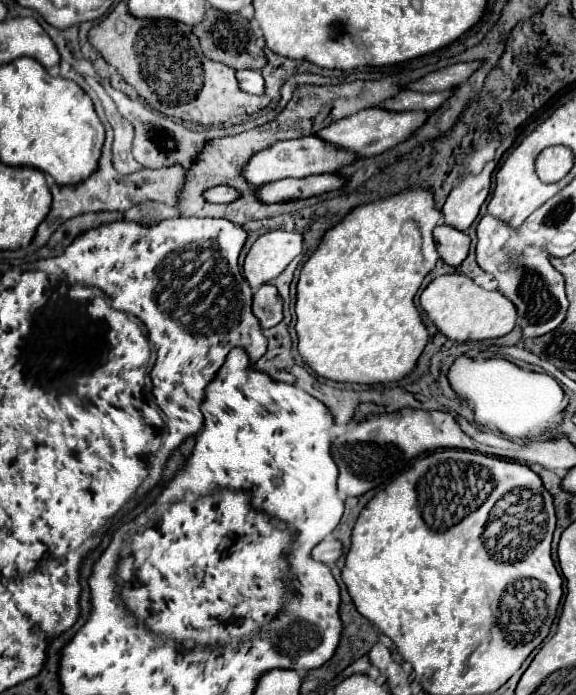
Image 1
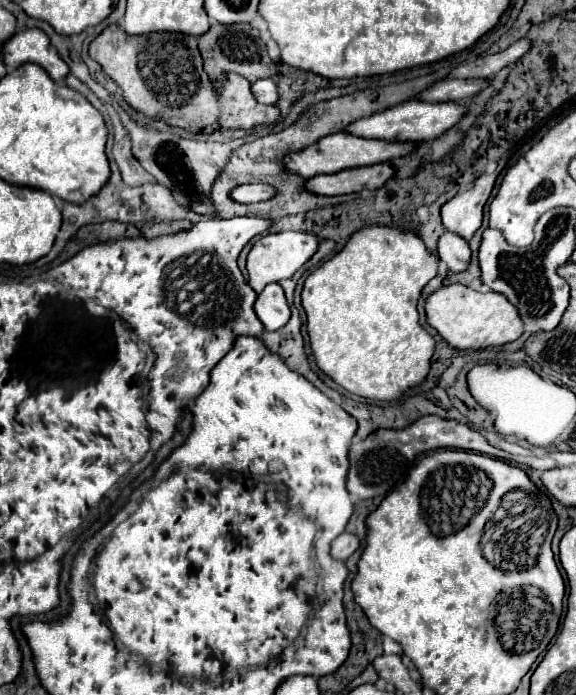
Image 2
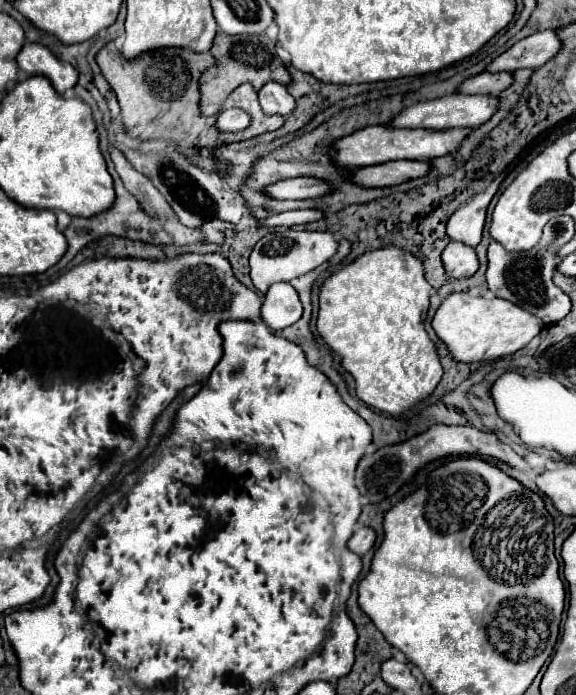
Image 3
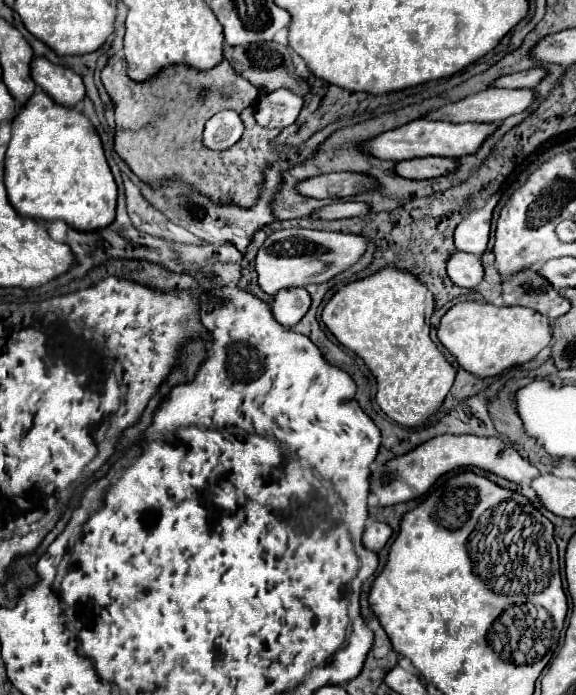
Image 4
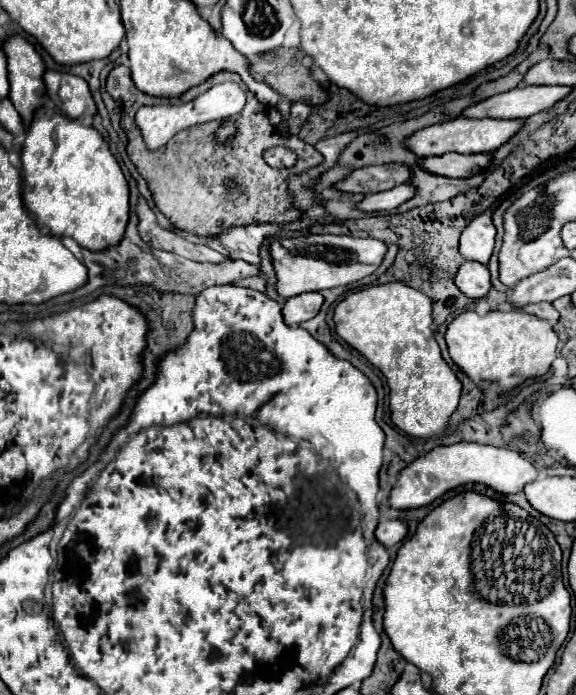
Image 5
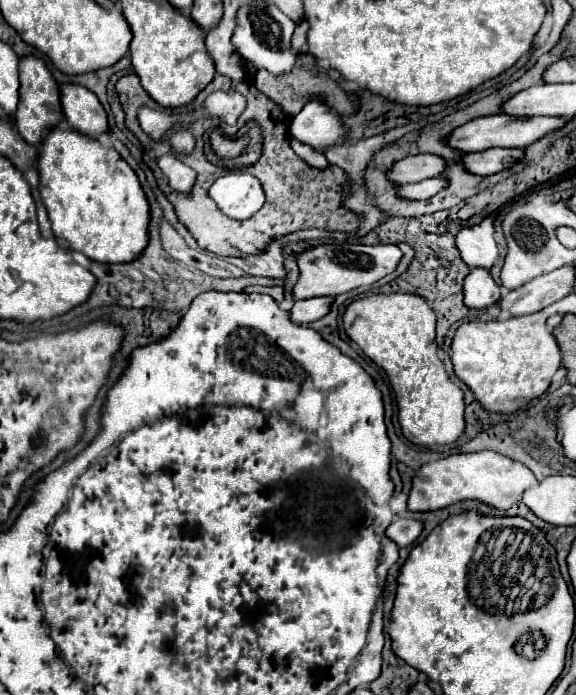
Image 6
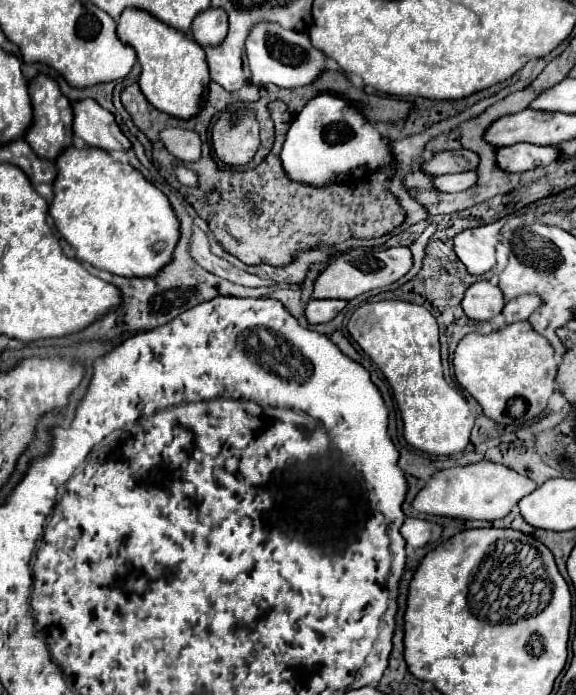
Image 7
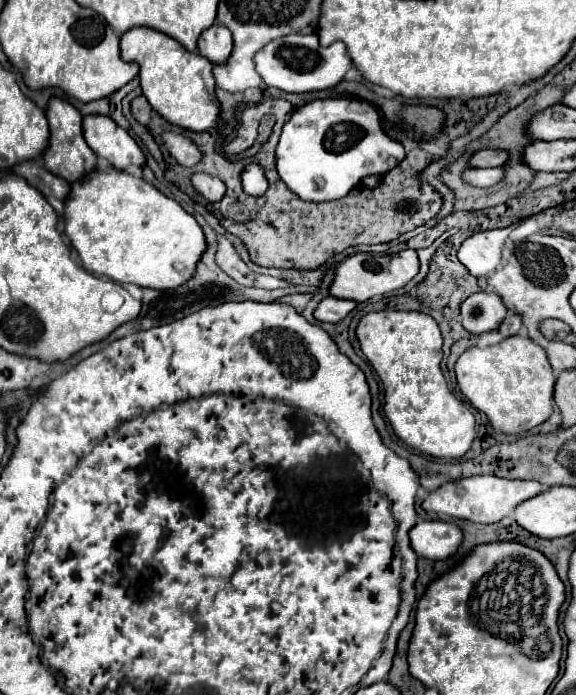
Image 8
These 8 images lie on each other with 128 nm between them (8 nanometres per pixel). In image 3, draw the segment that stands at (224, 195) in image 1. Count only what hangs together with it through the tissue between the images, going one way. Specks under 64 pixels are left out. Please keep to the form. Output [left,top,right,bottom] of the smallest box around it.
[264,178,332,200]

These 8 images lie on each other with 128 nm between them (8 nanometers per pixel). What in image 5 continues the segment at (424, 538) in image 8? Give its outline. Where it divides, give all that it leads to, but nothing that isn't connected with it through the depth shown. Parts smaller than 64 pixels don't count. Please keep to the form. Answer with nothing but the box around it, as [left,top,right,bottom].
[376,518,408,548]

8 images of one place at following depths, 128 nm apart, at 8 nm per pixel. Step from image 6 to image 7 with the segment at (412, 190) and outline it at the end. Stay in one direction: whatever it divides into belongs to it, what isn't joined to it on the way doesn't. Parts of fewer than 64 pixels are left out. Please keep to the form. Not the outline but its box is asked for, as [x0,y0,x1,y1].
[432,170,476,192]

